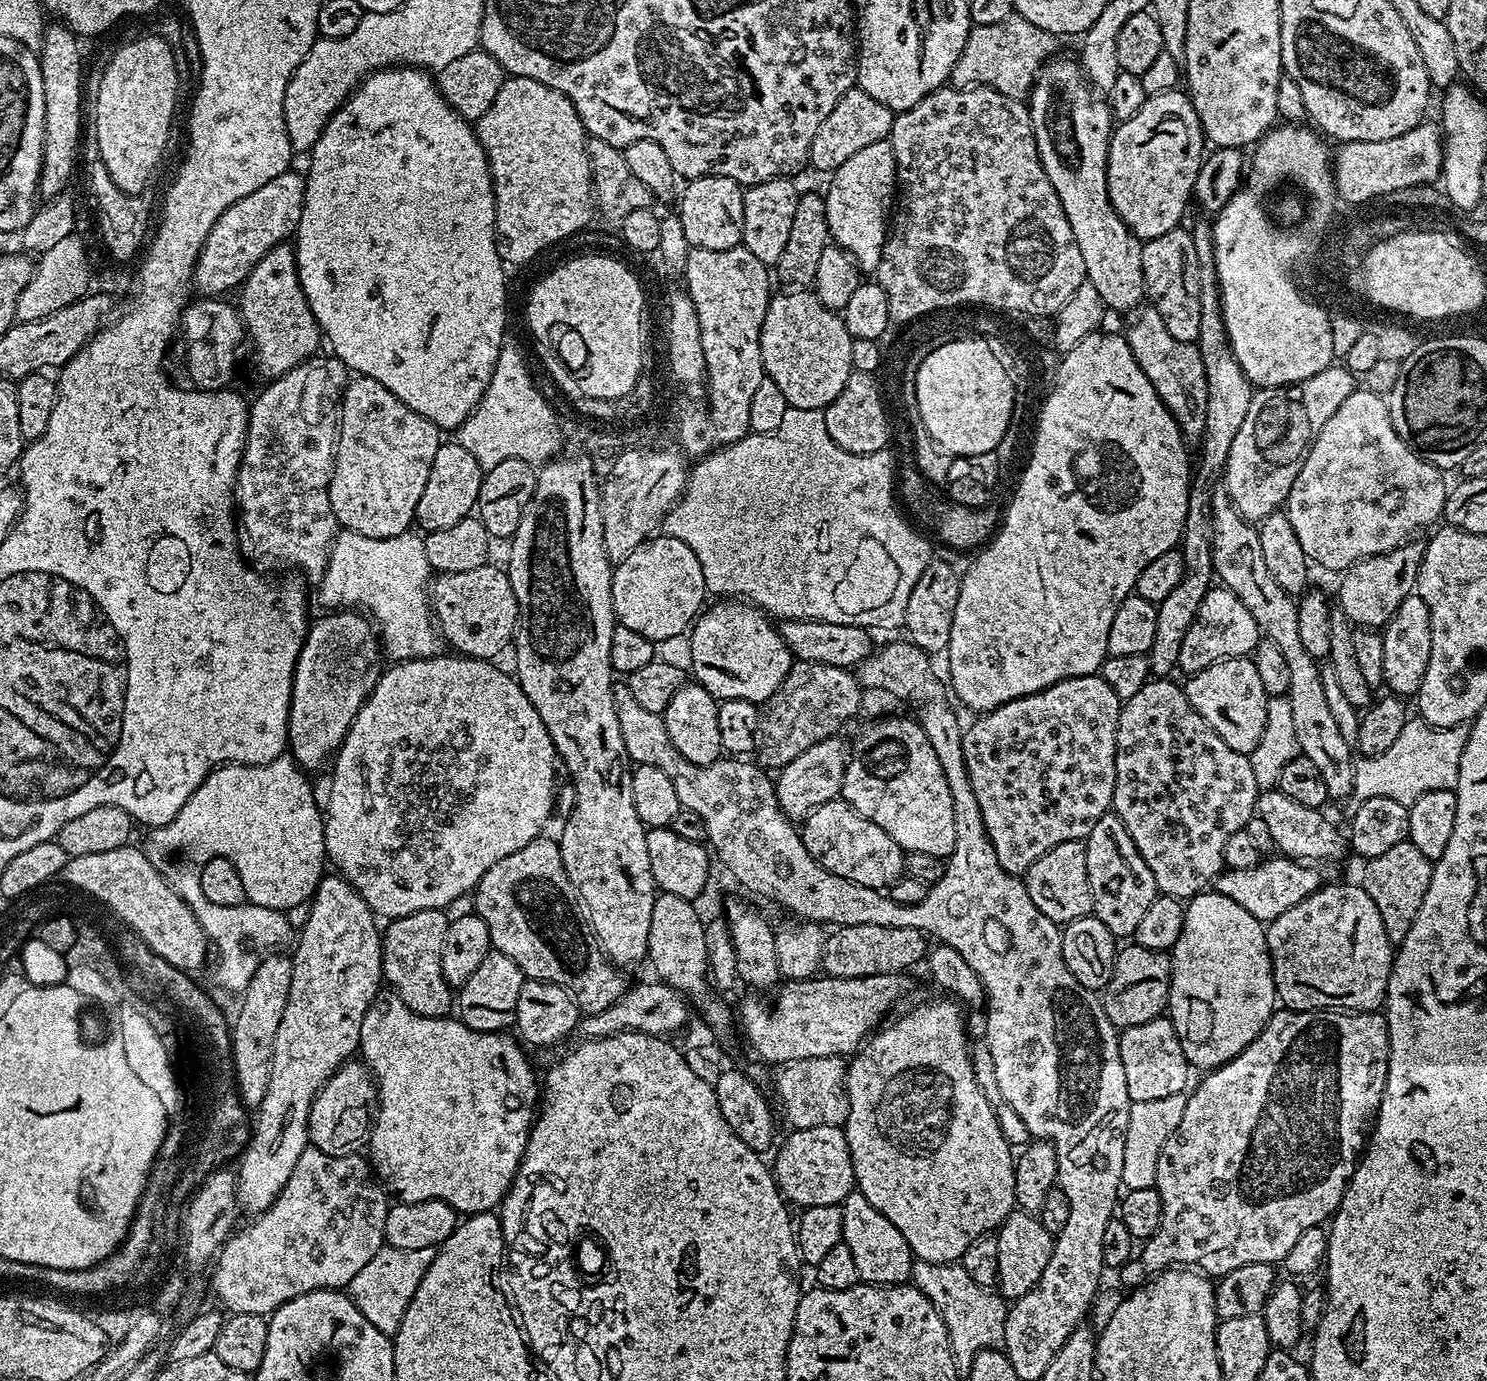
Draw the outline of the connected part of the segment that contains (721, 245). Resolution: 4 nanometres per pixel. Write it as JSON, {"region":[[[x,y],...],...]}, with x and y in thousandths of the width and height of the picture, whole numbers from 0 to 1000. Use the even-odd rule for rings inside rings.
{"region":[[[473,127],[463,130],[459,134],[456,142],[456,156],[461,175],[472,181],[491,181],[498,179],[499,152],[500,151],[501,137],[496,132],[485,127]]]}

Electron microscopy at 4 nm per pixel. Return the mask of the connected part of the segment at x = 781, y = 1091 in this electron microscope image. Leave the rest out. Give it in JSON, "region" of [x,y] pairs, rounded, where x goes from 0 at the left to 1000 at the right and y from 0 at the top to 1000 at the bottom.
{"region":[[[567,765],[539,766],[527,771],[522,779],[522,794],[533,818],[566,815],[570,812],[570,792],[568,789],[569,768]]]}

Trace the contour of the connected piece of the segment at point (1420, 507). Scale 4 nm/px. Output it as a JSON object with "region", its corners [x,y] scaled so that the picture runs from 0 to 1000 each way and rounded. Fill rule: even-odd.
{"region":[[[913,281],[905,288],[898,299],[889,308],[886,317],[881,323],[873,346],[865,363],[865,370],[877,402],[883,409],[888,408],[898,416],[927,401],[941,397],[960,379],[965,380],[971,373],[974,354],[971,353],[972,343],[958,333],[937,311],[933,302],[933,289]]]}

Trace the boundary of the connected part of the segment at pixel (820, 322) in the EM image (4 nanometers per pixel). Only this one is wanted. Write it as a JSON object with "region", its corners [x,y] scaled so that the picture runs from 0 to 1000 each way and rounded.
{"region":[[[527,210],[525,214],[520,214],[516,218],[515,230],[511,240],[512,251],[512,262],[514,272],[520,275],[526,282],[531,295],[556,295],[564,285],[566,285],[566,280],[569,280],[569,274],[574,269],[572,259],[573,243],[569,239],[567,228],[556,223],[548,211]]]}

